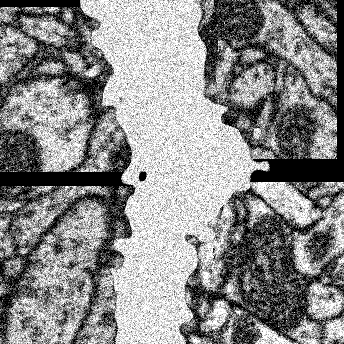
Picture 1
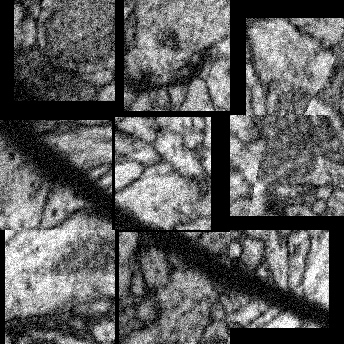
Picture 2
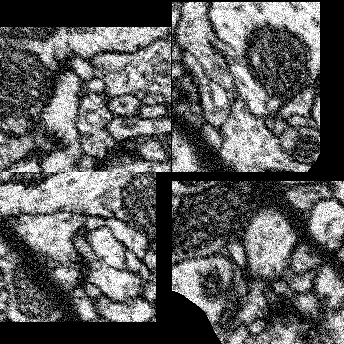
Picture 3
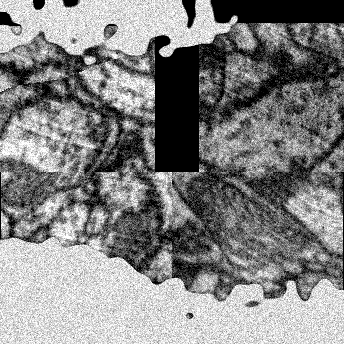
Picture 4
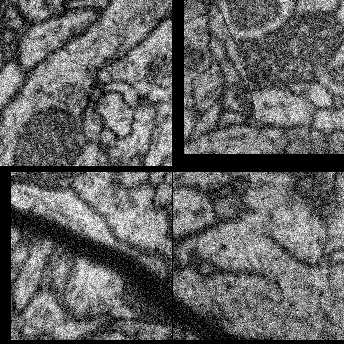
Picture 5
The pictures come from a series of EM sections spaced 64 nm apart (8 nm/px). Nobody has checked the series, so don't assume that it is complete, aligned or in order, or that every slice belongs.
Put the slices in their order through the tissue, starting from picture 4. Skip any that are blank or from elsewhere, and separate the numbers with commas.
4, 1, 5, 3, 2

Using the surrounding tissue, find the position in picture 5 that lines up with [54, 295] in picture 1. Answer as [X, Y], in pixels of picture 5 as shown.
[250, 321]

